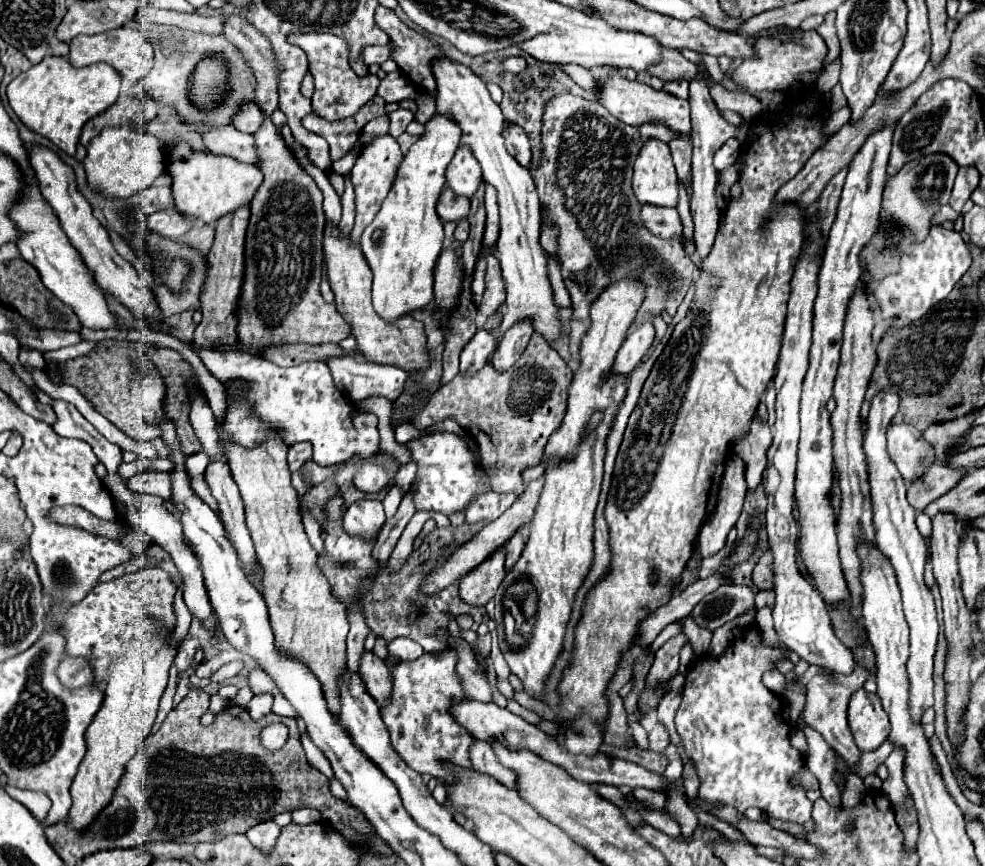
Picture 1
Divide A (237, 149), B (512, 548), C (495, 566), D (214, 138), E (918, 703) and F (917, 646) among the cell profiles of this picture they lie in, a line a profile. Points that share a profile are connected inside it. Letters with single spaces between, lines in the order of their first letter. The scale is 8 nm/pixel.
A D
B
C
E F

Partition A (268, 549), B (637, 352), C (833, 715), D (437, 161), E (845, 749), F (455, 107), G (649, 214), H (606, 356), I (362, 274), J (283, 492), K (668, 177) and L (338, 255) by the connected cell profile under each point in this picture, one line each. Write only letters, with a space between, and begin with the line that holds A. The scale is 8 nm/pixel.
A J
B
C E
D
F
G
H
I L
K

